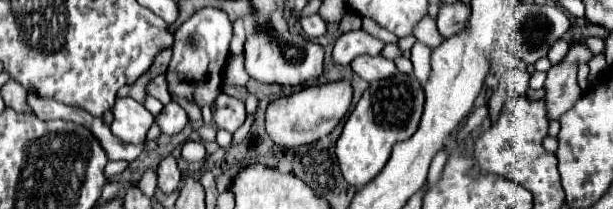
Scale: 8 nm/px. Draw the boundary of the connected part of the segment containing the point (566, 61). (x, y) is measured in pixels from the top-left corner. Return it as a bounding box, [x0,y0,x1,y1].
[544,39,594,119]

